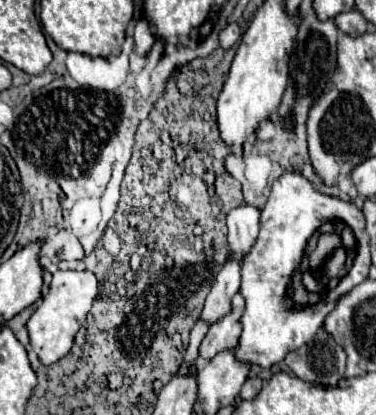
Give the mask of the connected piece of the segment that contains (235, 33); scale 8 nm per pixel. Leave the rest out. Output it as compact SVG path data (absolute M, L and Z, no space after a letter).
M233 22L233 24L229 24L221 34L219 34L219 44L221 44L221 48L231 48L231 46L235 46L235 42L241 38L241 28L239 28L239 24L237 22Z

